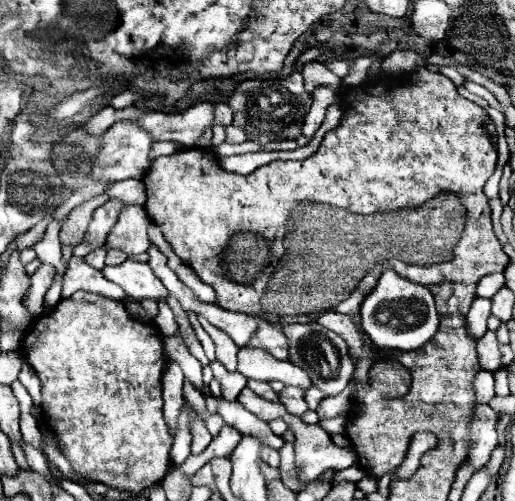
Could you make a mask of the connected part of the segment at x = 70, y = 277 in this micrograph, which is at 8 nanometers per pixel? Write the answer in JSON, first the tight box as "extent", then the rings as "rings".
{"extent":[62,256,134,302],"rings":[[[72,256],[68,262],[68,270],[64,274],[64,280],[62,280],[62,298],[68,298],[78,290],[94,292],[104,298],[112,298],[112,300],[120,300],[120,302],[134,300],[118,284],[106,280],[100,270],[88,266],[82,258]]]}

